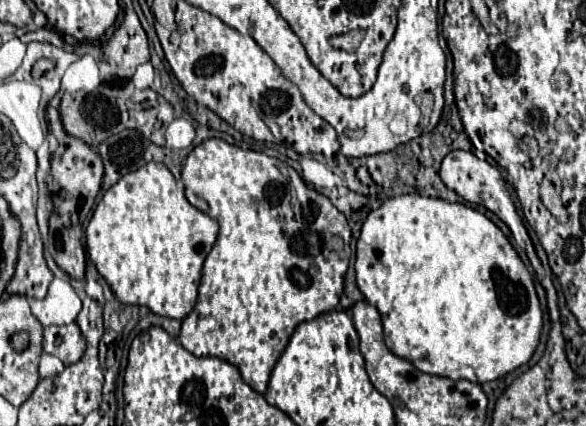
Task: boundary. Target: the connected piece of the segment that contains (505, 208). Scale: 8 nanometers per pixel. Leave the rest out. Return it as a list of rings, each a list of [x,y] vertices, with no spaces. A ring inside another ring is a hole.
[[[450,151],[450,153],[444,157],[444,161],[442,161],[440,177],[442,177],[444,185],[446,185],[450,191],[458,193],[458,195],[464,197],[468,203],[482,205],[482,207],[486,207],[488,211],[496,213],[509,227],[512,236],[514,236],[513,239],[516,242],[520,242],[518,243],[520,246],[523,246],[530,260],[535,277],[540,278],[540,276],[545,276],[545,270],[536,255],[535,248],[523,220],[520,215],[516,213],[516,207],[514,207],[514,203],[512,203],[512,199],[510,199],[510,195],[508,195],[508,191],[506,191],[506,183],[504,183],[502,175],[498,173],[496,167],[492,167],[492,165],[486,163],[486,161],[480,161],[480,159],[478,159],[474,153],[470,153],[470,151]],[[527,244],[531,244],[533,248],[526,248]]]

